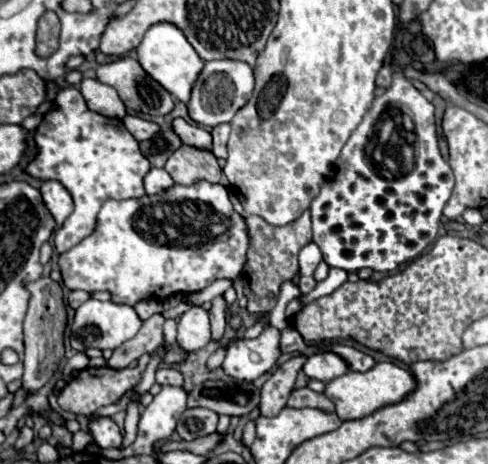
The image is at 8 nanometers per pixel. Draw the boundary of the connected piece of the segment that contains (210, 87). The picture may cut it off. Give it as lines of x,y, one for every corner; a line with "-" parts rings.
234,59
206,61
190,93
188,115
192,121
200,125
214,127
220,123
228,123
236,115
236,111
248,103
252,89
254,89
254,77
252,77
252,67
248,63

